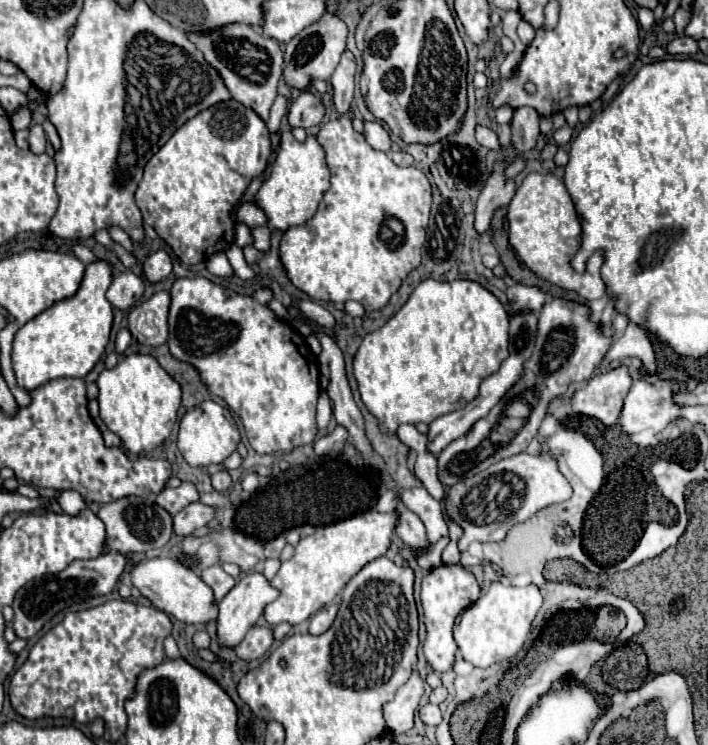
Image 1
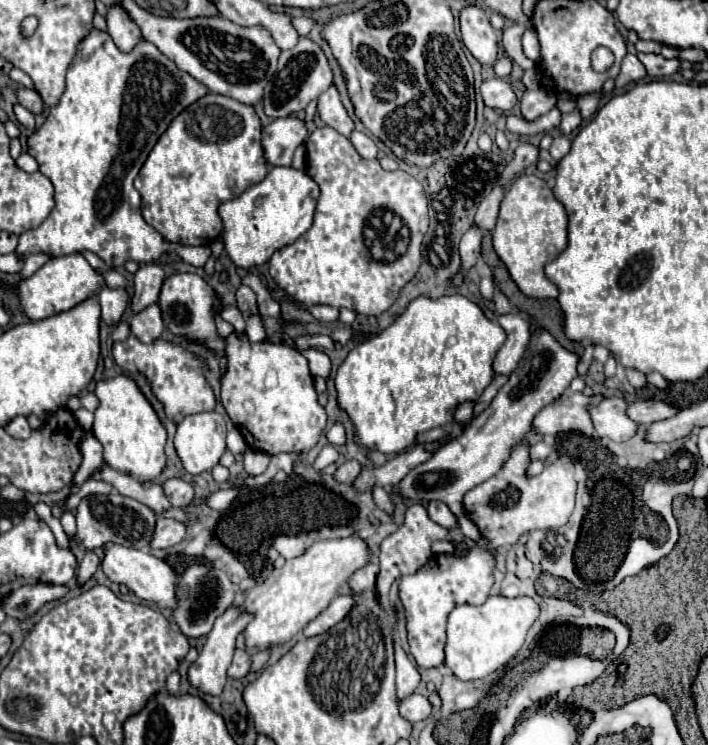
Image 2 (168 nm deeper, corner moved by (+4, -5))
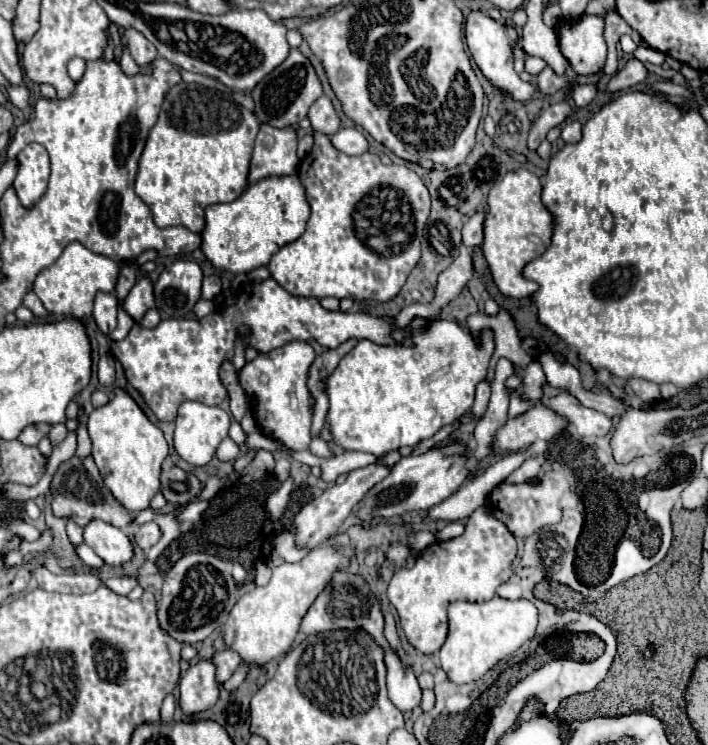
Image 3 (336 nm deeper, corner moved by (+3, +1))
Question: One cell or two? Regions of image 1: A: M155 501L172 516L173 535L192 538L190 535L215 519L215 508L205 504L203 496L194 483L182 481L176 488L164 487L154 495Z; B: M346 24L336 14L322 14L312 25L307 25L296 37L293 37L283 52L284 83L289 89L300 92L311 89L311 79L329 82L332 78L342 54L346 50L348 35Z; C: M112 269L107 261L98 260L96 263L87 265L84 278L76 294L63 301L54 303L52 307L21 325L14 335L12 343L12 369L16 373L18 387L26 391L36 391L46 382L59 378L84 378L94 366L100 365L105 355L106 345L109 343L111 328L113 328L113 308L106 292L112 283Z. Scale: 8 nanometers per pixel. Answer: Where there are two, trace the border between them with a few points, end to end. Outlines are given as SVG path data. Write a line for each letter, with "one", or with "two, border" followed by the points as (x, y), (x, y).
A: two, border (202, 500), (187, 504), (172, 516)
B: one
C: one

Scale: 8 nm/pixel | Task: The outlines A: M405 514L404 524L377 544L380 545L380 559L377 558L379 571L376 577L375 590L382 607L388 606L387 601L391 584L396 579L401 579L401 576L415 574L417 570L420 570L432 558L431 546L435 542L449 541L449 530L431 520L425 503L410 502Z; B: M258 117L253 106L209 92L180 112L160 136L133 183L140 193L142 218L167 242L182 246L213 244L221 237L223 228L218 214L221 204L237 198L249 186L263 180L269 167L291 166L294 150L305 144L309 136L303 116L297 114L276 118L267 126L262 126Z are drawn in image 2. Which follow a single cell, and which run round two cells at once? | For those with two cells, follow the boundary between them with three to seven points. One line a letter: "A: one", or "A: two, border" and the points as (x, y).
A: one
B: two, border (263, 126), (261, 128), (262, 153), (265, 157), (265, 162), (269, 166)

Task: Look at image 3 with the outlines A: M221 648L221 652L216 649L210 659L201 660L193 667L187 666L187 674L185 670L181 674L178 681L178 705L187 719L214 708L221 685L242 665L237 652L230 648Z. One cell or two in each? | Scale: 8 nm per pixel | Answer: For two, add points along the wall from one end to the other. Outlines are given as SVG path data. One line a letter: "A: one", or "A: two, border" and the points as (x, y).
A: two, border (210, 659), (215, 668), (215, 680), (220, 686)

